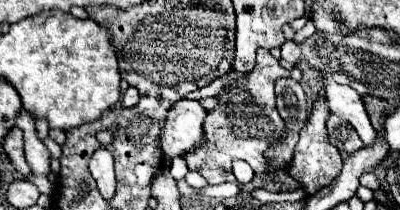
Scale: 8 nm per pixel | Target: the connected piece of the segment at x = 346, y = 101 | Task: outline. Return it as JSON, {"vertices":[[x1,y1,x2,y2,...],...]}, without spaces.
{"vertices":[[319,73,319,79,321,79,321,89,325,93,331,113,349,121,357,129,361,141,365,145,371,145,375,141,375,129,365,113,361,95,355,93,355,89,351,89,347,85,339,85,339,83,331,81,325,73]]}

